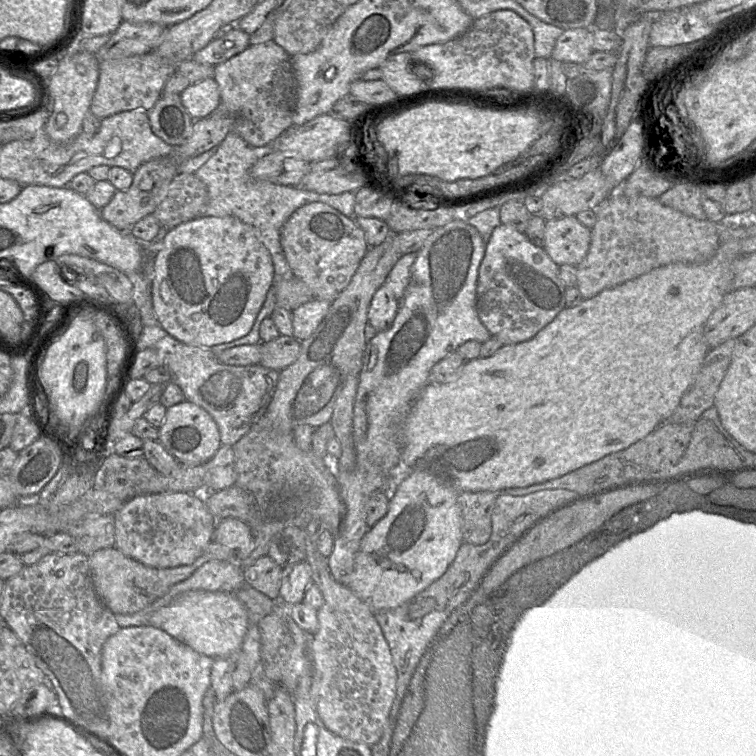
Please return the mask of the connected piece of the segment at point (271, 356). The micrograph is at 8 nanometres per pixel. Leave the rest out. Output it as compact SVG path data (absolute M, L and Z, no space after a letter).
M279 335L270 342L260 342L260 365L281 371L291 365L298 358L301 351L301 341L293 336Z

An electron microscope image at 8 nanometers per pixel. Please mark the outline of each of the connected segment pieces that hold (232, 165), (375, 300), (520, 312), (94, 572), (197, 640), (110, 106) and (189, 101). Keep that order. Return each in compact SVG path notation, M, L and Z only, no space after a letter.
M230 131L217 147L216 153L195 172L195 175L206 185L208 191L208 202L202 216L236 217L250 225L271 255L276 282L276 278L293 277L280 242L282 227L290 216L303 205L323 202L345 216L353 218L355 193L320 194L298 187L256 180L251 177L250 170L258 159L256 147L250 146L238 134Z
M383 284L374 294L368 309L368 322L378 331L391 328L399 309L397 299L389 287Z
M503 223L493 230L479 267L477 283L477 312L492 336L503 345L530 340L565 308L565 290L559 277L559 265L548 256L544 248L535 246L525 233Z
M115 546L100 549L88 556L90 577L99 599L116 614L133 614L162 597L176 583L190 577L198 568L194 564L173 568L146 566L119 551Z
M190 591L152 614L148 625L163 630L200 654L228 658L241 650L250 618L245 605L234 593Z
M156 52L101 61L90 111L100 120L137 108L150 111L161 97L167 80L176 72L176 66Z
M213 78L188 86L180 94L180 98L193 120L210 116L221 103L220 89Z

